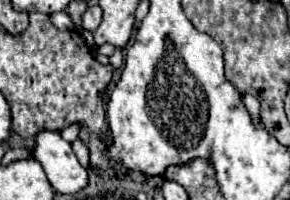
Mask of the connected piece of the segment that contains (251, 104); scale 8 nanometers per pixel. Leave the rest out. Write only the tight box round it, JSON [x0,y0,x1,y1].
[242,94,260,124]

